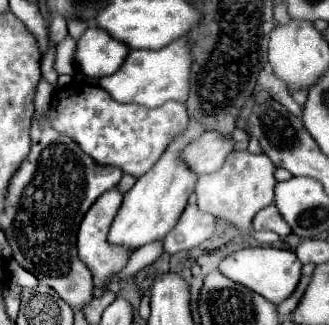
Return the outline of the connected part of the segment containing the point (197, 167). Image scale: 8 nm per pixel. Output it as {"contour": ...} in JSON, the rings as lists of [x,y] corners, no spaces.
{"contour":[[[205,132],[199,140],[183,150],[183,160],[197,172],[217,172],[225,158],[233,152],[233,136],[221,132]]]}

